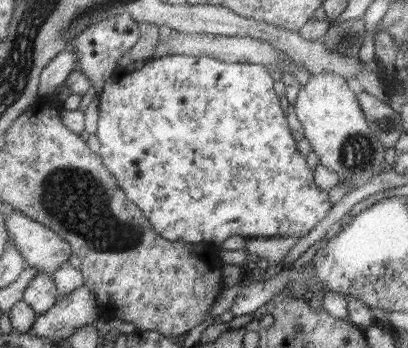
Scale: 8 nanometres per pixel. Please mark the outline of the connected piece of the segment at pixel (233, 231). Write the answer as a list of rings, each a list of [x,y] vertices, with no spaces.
[[[169,56],[160,59],[138,60],[126,67],[116,68],[105,81],[98,94],[99,120],[96,135],[100,140],[98,153],[104,165],[116,178],[127,198],[134,202],[149,219],[153,228],[171,242],[200,243],[204,241],[222,245],[230,236],[244,237],[302,237],[313,230],[331,210],[329,189],[320,190],[314,183],[314,171],[307,166],[306,157],[297,150],[297,142],[291,135],[285,111],[281,109],[279,96],[273,90],[274,78],[263,65],[221,62],[211,57]]]

